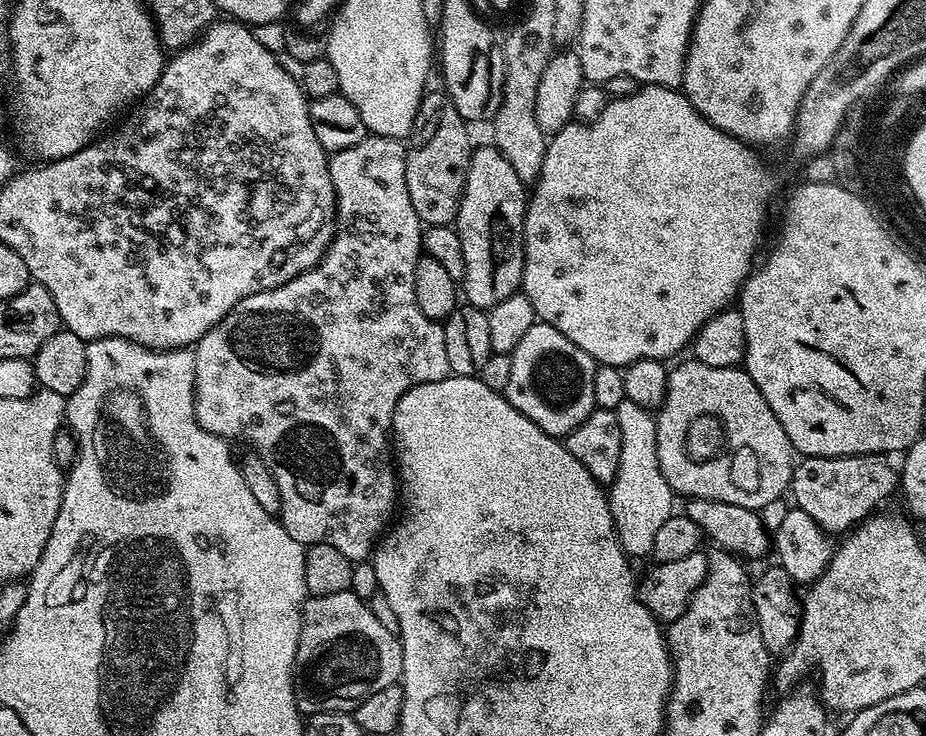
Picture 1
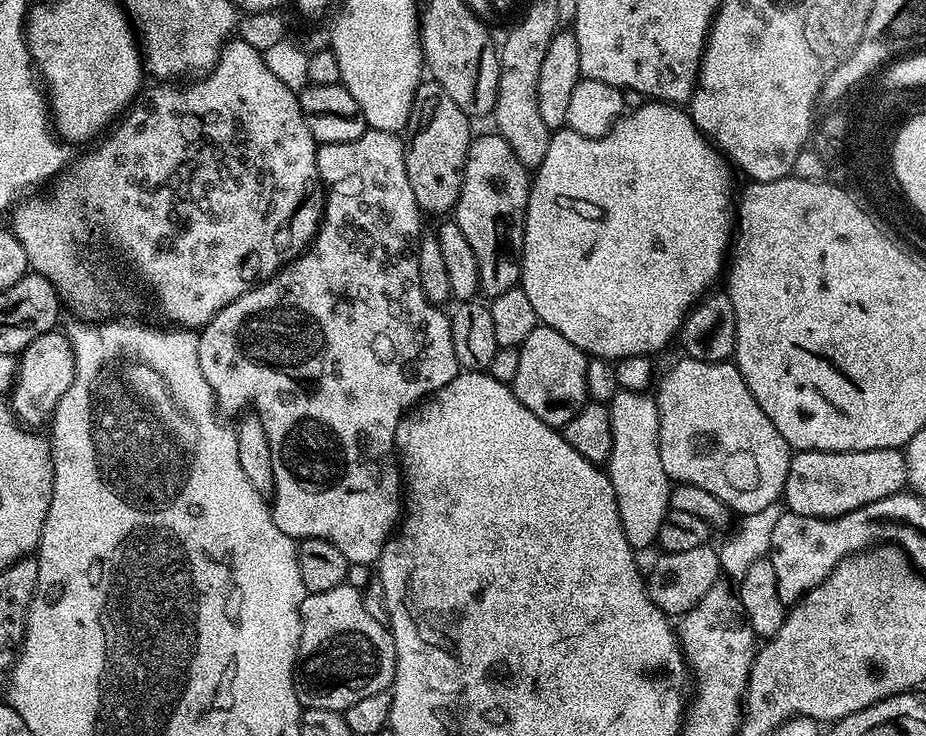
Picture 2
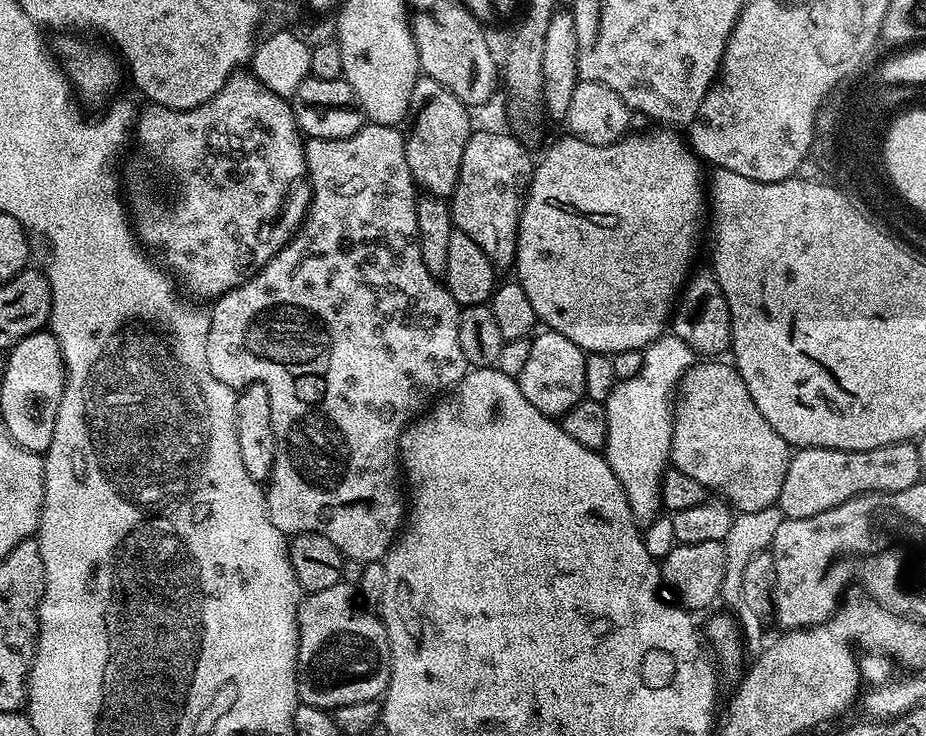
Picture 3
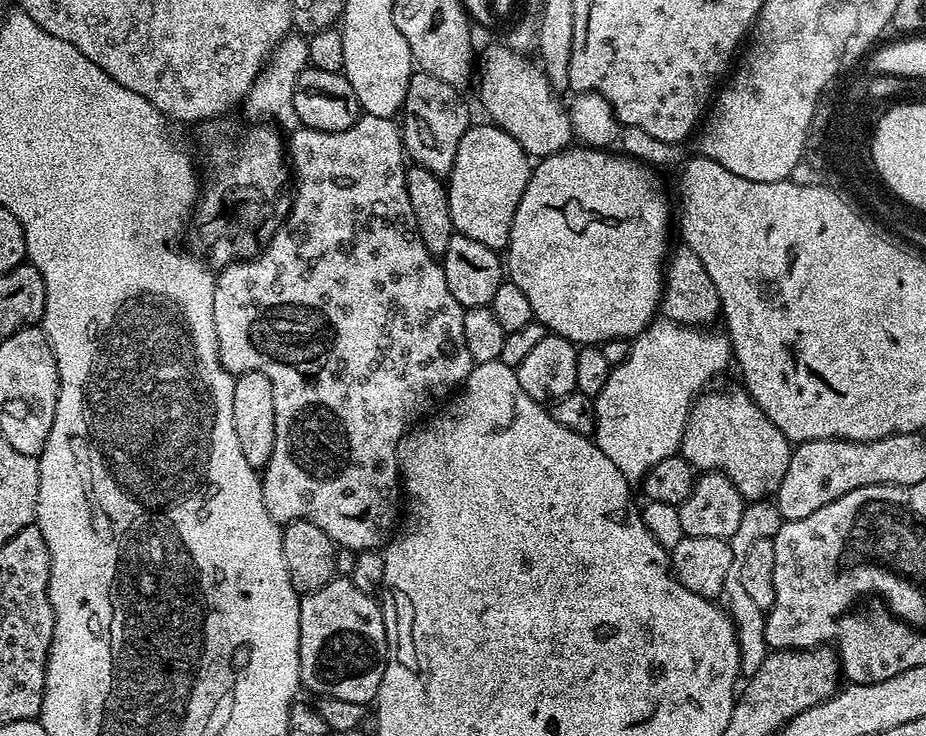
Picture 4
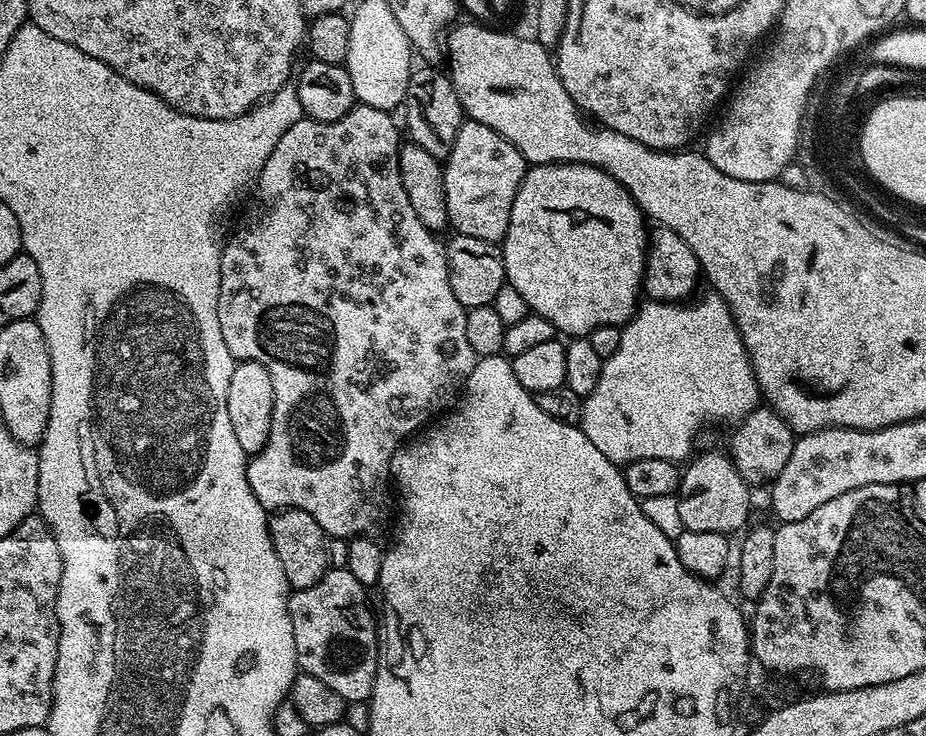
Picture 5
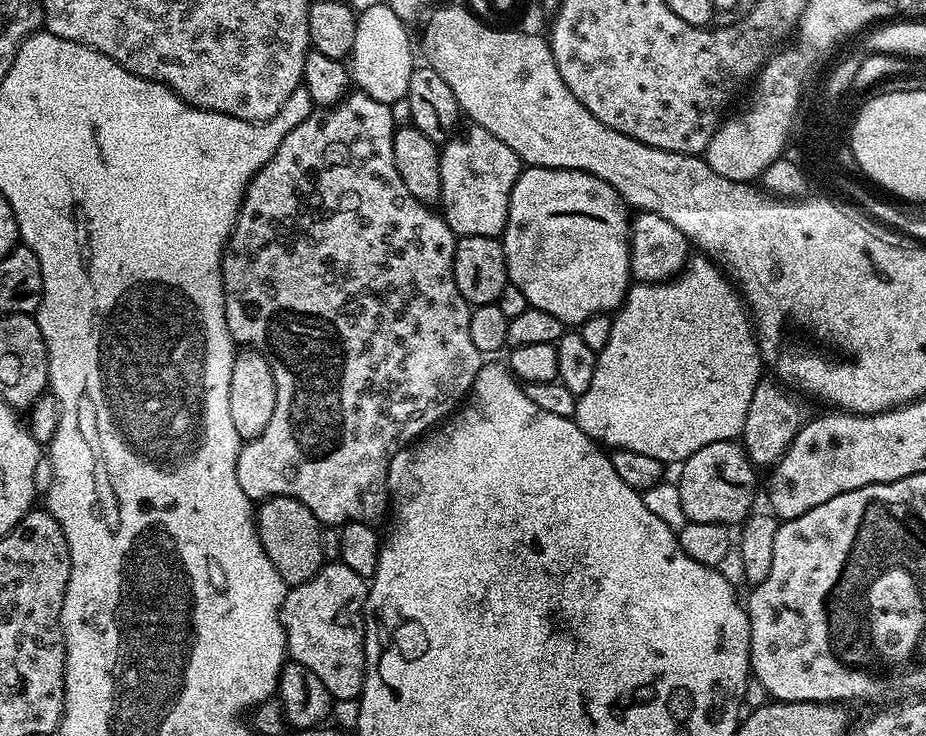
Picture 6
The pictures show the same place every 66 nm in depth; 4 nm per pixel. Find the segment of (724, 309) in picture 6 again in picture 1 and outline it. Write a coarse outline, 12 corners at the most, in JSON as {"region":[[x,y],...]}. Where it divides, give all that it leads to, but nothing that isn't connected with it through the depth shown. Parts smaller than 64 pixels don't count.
{"region":[[614,411],[622,458],[607,489],[625,556],[647,557],[674,514],[655,415]]}

